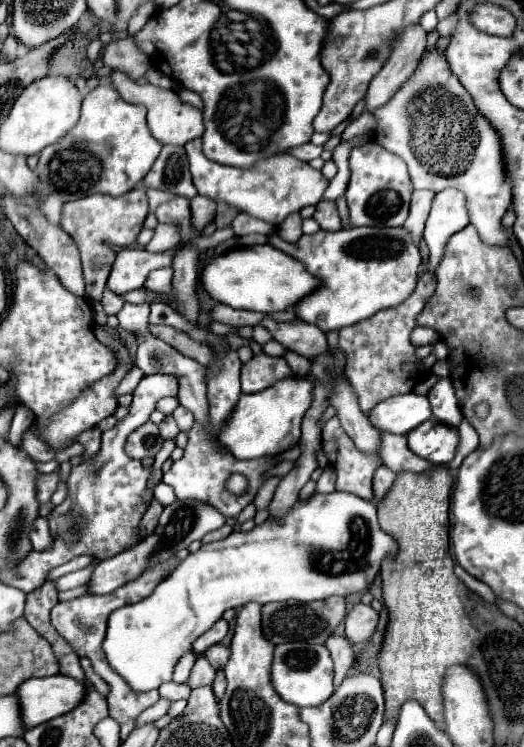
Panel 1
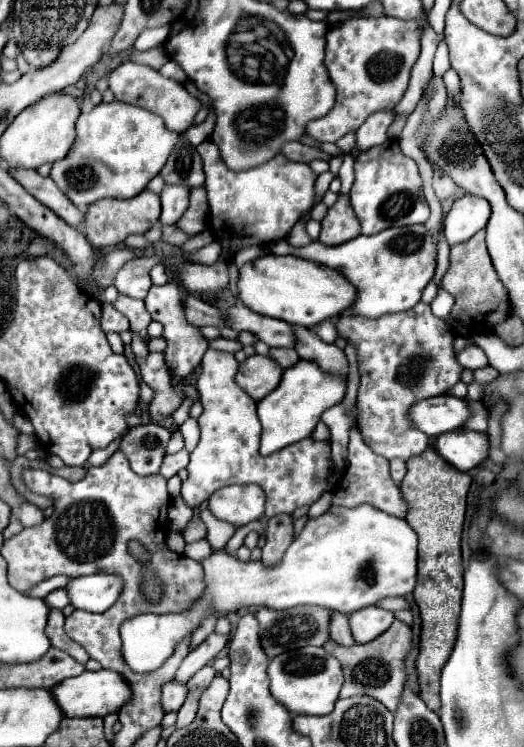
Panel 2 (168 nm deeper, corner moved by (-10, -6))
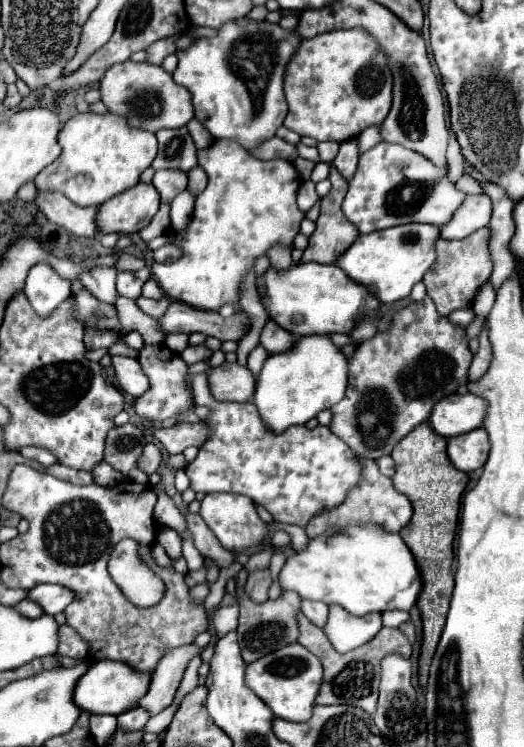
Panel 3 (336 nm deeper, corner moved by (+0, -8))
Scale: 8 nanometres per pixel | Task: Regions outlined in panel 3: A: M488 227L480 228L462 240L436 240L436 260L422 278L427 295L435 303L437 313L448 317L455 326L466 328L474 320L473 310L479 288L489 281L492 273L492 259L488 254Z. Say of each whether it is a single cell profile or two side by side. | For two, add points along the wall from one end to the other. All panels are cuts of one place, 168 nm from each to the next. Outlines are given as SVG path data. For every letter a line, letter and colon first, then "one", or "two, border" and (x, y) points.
A: two, border (472, 308), (464, 307), (457, 309), (448, 317)

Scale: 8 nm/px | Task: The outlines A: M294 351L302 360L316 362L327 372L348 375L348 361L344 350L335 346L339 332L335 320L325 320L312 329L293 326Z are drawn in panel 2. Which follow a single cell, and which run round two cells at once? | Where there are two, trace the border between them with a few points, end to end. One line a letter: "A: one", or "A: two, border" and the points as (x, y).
A: two, border (311, 329), (324, 341), (333, 343)

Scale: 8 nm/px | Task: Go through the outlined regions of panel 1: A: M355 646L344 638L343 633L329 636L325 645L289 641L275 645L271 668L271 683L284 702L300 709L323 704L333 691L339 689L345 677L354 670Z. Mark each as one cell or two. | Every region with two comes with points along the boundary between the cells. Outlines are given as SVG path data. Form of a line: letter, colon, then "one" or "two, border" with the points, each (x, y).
A: two, border (325, 645), (333, 663), (332, 684), (335, 689)

